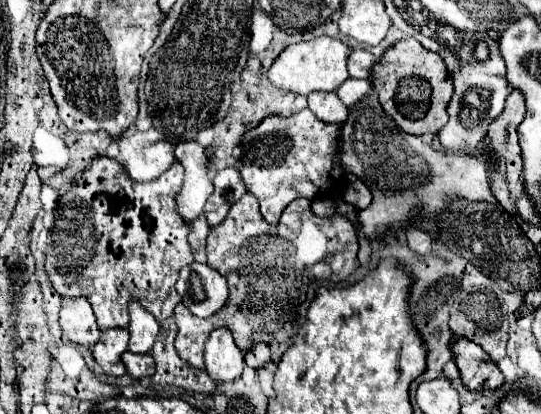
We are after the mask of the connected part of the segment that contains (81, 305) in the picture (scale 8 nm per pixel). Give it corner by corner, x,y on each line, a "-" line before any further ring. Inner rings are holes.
72,297
62,301
60,327
72,343
92,347
100,339
100,329
92,305
86,297

